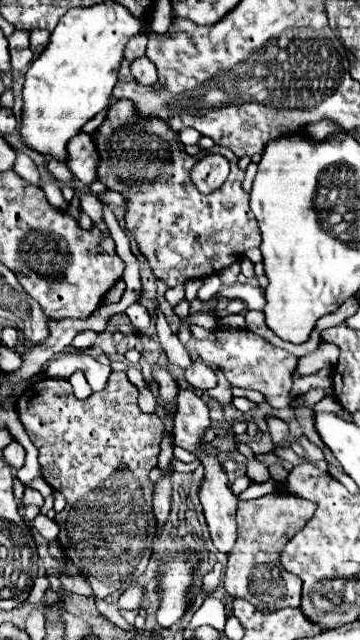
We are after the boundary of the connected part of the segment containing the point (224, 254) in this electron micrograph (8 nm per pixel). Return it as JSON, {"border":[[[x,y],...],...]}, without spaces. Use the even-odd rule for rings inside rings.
{"border":[[[125,99],[115,103],[115,111],[111,111],[103,121],[103,125],[95,131],[95,143],[101,155],[99,181],[107,189],[119,191],[127,197],[127,215],[125,215],[127,229],[137,239],[139,249],[147,257],[157,279],[161,279],[169,287],[183,285],[189,279],[203,279],[215,275],[221,269],[229,267],[233,261],[237,261],[247,249],[259,247],[261,231],[257,227],[255,215],[249,209],[249,193],[241,189],[243,173],[239,175],[235,163],[231,167],[233,177],[227,183],[227,189],[217,189],[209,195],[199,193],[189,179],[191,167],[197,163],[197,159],[183,151],[179,135],[173,133],[161,119],[139,117],[131,109],[131,101]]]}

